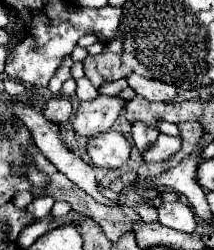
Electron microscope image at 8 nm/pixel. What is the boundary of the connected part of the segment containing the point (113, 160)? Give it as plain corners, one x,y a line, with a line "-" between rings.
106,131
96,137
90,137
86,143
86,151
96,167
104,169
120,169
126,165
132,145
118,131

